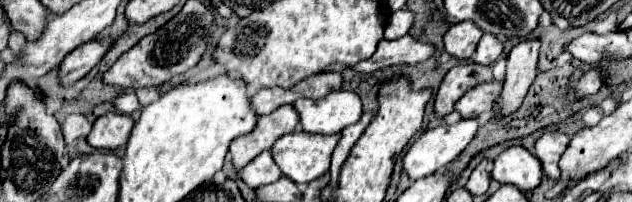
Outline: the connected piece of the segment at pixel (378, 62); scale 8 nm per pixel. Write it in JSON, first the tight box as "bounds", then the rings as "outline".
{"bounds":[353,36,435,72],"outline":[[[403,36],[397,40],[381,40],[375,54],[353,66],[355,72],[375,72],[393,64],[419,64],[431,58],[435,48],[431,44],[421,44],[417,38]]]}

